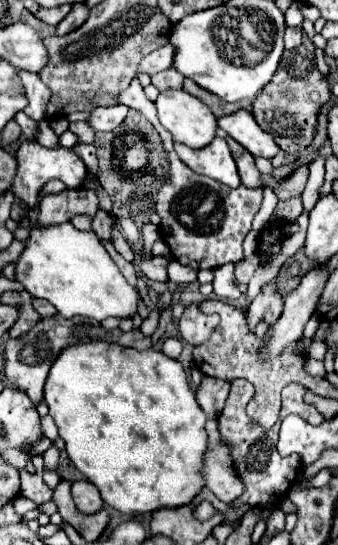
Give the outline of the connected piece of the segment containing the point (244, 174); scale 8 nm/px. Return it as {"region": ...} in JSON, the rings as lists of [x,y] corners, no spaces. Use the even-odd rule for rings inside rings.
{"region":[[[227,136],[225,140],[227,140],[227,144],[229,144],[229,148],[231,148],[231,154],[233,154],[235,162],[237,162],[241,182],[243,182],[245,186],[249,186],[249,188],[261,186],[261,182],[259,182],[259,170],[257,170],[257,166],[255,166],[253,156],[251,156],[243,146],[239,146],[235,140],[231,140],[229,136]]]}

